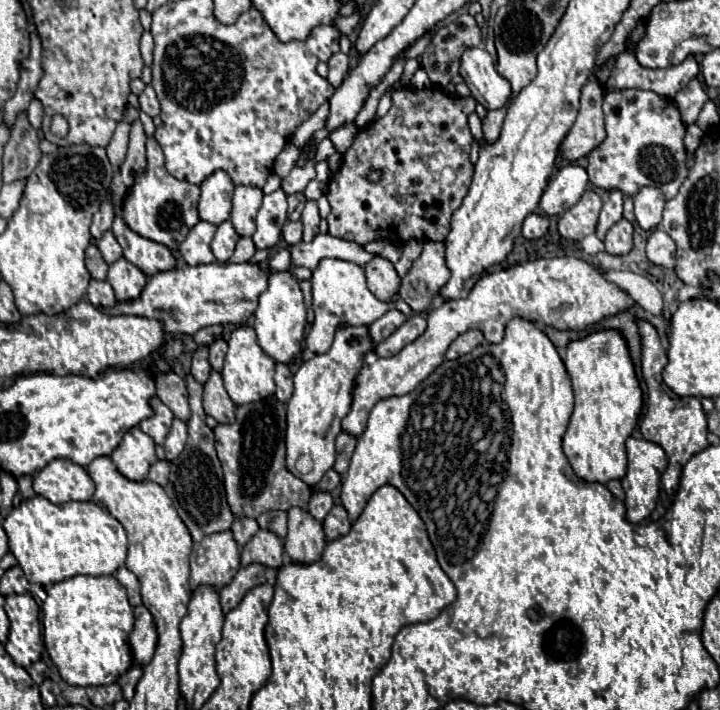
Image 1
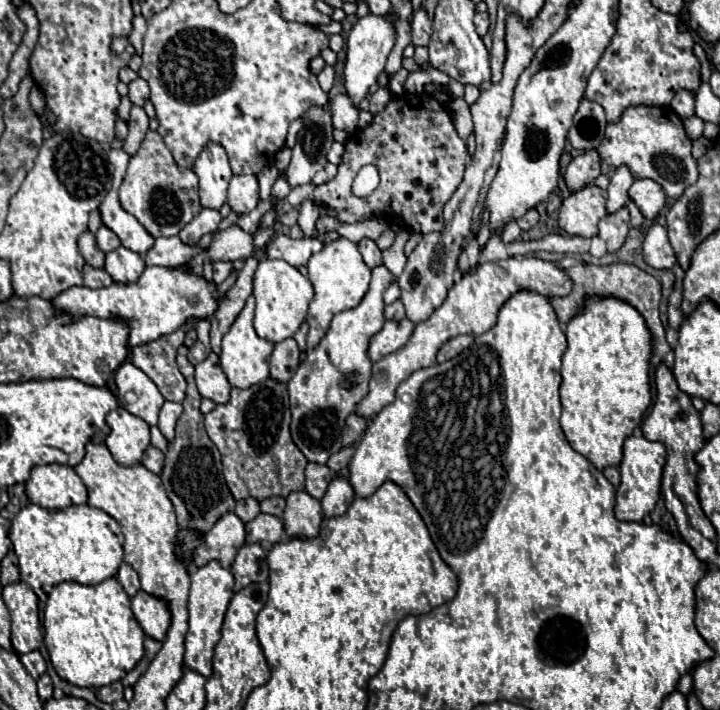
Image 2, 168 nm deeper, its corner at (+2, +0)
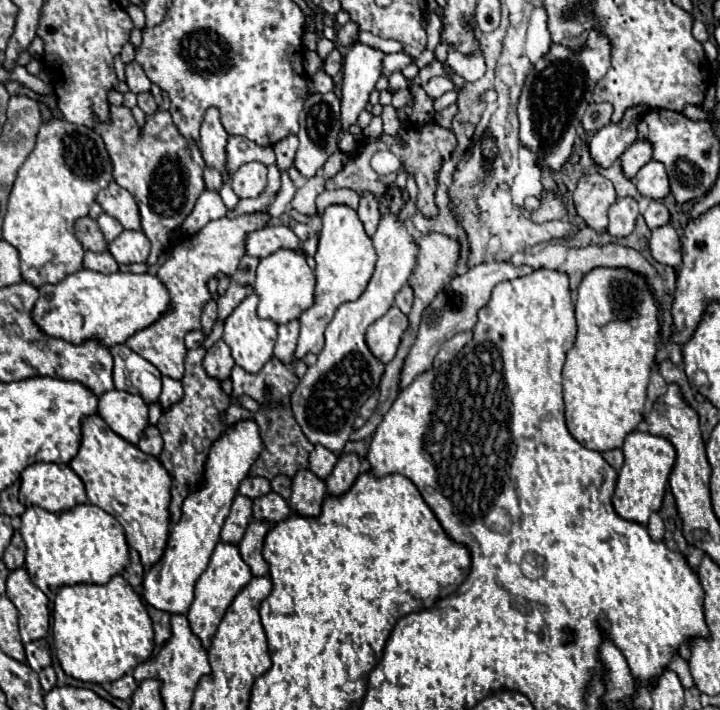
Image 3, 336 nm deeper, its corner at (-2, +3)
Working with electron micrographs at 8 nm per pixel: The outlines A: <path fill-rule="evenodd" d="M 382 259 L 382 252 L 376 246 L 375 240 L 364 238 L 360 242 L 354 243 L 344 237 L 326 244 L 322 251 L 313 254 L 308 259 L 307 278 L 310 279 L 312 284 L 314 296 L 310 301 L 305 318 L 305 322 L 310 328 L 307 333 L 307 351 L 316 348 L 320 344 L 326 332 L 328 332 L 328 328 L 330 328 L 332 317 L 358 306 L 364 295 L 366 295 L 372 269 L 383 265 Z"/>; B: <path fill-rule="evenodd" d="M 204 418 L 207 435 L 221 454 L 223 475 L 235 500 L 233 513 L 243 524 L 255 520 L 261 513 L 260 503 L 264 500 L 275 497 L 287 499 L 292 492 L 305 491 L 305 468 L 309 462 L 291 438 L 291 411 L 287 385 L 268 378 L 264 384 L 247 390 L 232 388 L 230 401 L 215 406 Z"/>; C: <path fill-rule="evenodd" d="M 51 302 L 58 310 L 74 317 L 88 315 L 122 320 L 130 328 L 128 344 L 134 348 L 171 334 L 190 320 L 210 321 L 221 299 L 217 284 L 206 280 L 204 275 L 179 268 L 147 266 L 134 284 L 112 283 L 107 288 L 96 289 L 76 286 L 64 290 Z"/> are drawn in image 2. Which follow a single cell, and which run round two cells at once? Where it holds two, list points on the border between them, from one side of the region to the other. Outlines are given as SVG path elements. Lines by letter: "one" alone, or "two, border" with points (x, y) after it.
A: two, border (357, 243), (361, 258), (370, 271)
B: two, border (235, 501), (252, 498), (259, 503)
C: one

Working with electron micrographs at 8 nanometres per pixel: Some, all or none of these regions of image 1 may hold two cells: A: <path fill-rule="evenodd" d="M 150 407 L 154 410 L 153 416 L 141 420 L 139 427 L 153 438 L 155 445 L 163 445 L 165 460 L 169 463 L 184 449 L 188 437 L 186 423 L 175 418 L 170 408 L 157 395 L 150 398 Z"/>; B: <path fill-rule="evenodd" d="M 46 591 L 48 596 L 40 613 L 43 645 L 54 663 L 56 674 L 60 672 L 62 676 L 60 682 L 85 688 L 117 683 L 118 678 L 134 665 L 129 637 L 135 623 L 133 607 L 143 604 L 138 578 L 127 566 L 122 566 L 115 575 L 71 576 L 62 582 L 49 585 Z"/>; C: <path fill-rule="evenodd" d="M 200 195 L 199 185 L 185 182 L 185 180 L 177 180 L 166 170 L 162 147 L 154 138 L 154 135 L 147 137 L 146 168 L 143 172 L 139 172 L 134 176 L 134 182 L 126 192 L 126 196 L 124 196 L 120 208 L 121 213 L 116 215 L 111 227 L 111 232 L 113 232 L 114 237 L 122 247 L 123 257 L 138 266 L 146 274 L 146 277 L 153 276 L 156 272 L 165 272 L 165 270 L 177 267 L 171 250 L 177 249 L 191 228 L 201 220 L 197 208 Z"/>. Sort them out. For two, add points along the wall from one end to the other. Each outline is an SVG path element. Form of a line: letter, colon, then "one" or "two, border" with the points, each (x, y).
A: two, border (173, 416), (167, 430), (163, 444)
B: two, border (115, 575), (114, 577), (125, 588), (127, 599), (132, 607)
C: two, border (120, 214), (125, 222), (140, 235), (163, 243), (170, 250)

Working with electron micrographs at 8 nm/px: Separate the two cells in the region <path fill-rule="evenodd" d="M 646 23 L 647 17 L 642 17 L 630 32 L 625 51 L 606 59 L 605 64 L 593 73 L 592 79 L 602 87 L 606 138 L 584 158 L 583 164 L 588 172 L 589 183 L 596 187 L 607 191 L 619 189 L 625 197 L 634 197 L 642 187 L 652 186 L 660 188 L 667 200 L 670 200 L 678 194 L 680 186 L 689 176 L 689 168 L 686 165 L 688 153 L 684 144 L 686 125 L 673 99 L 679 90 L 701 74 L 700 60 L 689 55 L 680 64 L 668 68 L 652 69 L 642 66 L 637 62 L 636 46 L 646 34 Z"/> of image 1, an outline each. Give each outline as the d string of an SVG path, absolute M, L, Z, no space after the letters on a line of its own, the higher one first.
M642 17L640 22L633 28L633 31L630 32L625 51L606 59L605 64L595 69L592 79L597 81L602 87L603 95L607 94L608 91L642 89L655 92L658 96L669 97L670 100L673 100L679 90L685 88L692 79L697 79L696 76L701 74L699 66L700 60L694 57L694 55L687 56L680 64L675 64L675 66L669 66L663 69L646 68L638 63L636 58L636 46L638 45L638 41L642 40L646 34L646 23L647 17Z
M642 89L608 91L603 95L606 138L585 157L589 183L609 190L619 189L634 197L644 186L660 188L667 200L678 194L689 176L684 144L686 125L677 104L669 97Z

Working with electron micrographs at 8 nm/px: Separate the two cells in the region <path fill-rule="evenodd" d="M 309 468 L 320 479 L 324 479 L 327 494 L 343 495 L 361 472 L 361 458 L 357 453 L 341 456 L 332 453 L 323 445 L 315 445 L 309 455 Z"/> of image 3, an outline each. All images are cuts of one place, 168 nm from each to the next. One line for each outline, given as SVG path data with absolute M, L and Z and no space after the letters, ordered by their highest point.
M315 445L314 450L309 455L309 468L312 473L320 479L326 480L330 475L334 465L336 465L339 455L332 453L323 445Z
M357 453L341 454L336 465L334 465L334 469L326 477L327 494L343 495L352 487L360 472L361 458Z

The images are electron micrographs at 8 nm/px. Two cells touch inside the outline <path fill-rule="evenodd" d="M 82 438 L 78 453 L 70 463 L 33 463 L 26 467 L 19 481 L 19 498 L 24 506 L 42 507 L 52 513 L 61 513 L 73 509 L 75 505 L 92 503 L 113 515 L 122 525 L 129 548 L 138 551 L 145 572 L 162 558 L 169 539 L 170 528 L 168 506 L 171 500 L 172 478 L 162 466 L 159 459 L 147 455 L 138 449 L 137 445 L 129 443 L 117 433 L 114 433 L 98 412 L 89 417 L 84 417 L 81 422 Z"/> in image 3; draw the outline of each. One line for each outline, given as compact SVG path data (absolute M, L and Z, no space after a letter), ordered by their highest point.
M98 412L89 417L84 417L81 425L82 438L80 448L74 459L67 465L84 483L88 502L101 507L106 513L113 515L122 525L129 548L134 548L138 551L145 567L145 572L147 572L154 563L162 558L169 539L172 524L169 521L168 506L171 500L172 478L158 458L143 453L143 451L138 449L137 445L129 443L126 439L114 433Z
M33 463L22 471L19 486L19 498L24 506L42 507L52 513L61 513L88 502L84 483L65 463Z

